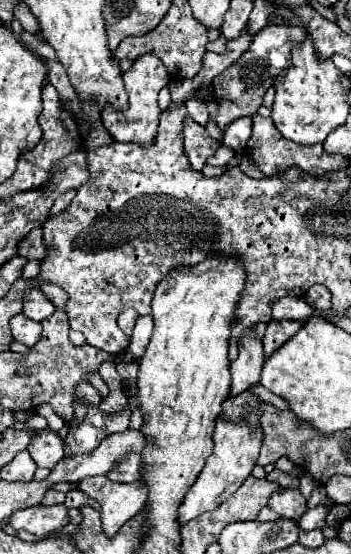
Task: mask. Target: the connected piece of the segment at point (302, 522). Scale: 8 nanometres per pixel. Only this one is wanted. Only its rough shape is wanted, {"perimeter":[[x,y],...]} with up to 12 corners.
{"perimeter":[[321,501],[315,509],[307,511],[299,519],[303,531],[321,529],[325,525],[327,509]]}

